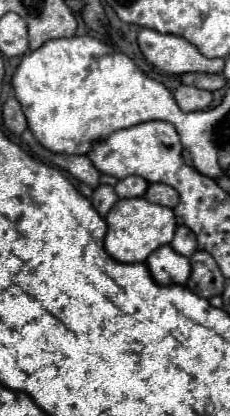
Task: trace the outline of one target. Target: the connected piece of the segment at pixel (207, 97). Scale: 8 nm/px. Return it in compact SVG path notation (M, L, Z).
M182 84L182 86L178 86L174 90L174 98L176 98L176 102L178 102L182 112L192 112L192 110L208 108L210 102L212 102L212 92Z

